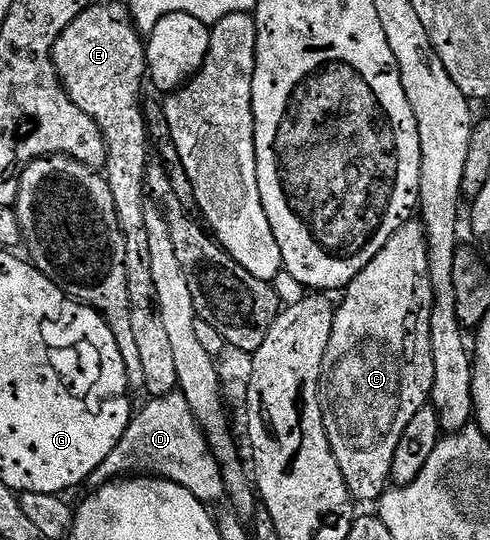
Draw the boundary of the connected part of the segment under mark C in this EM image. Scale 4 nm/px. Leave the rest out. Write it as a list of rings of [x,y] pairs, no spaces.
[[[412,218],[409,222],[405,222],[401,226],[401,230],[397,230],[397,234],[393,234],[393,238],[389,238],[389,242],[385,242],[385,246],[381,246],[381,250],[377,254],[377,258],[373,258],[373,262],[369,262],[369,266],[365,266],[365,270],[361,270],[361,274],[357,274],[357,278],[353,278],[353,282],[348,284],[342,293],[343,301],[338,301],[335,310],[335,321],[333,322],[333,334],[329,334],[329,350],[325,350],[325,358],[323,359],[323,373],[319,379],[319,397],[321,398],[321,410],[323,411],[323,421],[325,422],[325,434],[329,438],[329,446],[333,450],[333,454],[337,458],[337,466],[341,466],[341,474],[345,474],[345,486],[349,486],[352,497],[356,501],[371,500],[378,501],[379,497],[387,491],[391,478],[391,467],[393,466],[393,454],[397,454],[397,442],[401,442],[401,434],[405,434],[405,426],[409,426],[409,422],[413,419],[413,414],[417,414],[417,410],[428,407],[431,399],[431,391],[433,390],[433,346],[429,342],[429,318],[431,317],[431,303],[433,296],[431,294],[431,283],[429,282],[429,258],[427,257],[427,235],[423,229],[422,219]]]

